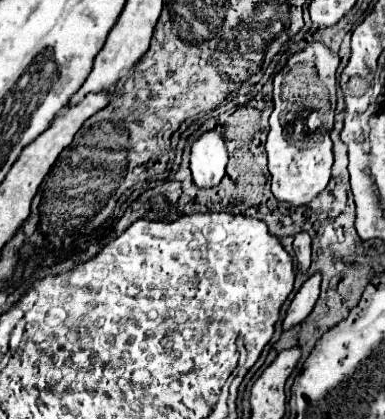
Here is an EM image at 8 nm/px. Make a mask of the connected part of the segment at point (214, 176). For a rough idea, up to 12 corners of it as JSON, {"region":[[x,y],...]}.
{"region":[[219,131],[191,145],[189,169],[199,189],[219,185],[229,161]]}

